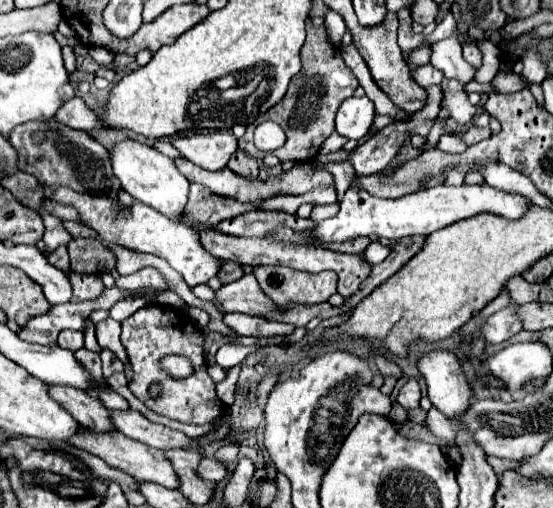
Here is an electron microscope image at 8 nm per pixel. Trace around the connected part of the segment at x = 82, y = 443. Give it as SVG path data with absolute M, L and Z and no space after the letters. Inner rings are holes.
M86 430L86 432L82 432L82 436L74 436L74 440L70 444L76 446L76 448L86 450L86 452L98 456L98 458L102 458L112 468L128 472L138 482L154 482L154 484L160 484L160 486L166 486L166 488L180 488L180 478L174 472L168 456L162 450L140 444L140 442L120 434L120 432L110 432L110 436L98 436L96 432Z

